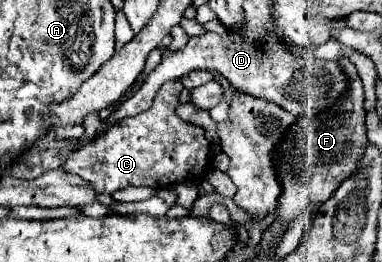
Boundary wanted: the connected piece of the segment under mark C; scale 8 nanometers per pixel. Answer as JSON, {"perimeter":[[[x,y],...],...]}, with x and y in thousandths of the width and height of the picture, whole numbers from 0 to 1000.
{"perimeter":[[[471,309],[429,317],[387,424],[314,454],[246,546],[188,576],[157,645],[215,676],[246,729],[283,744],[335,706],[414,721],[466,691],[534,683],[550,622],[550,546],[529,485],[497,477],[455,431],[471,401],[466,363],[476,340]]]}

